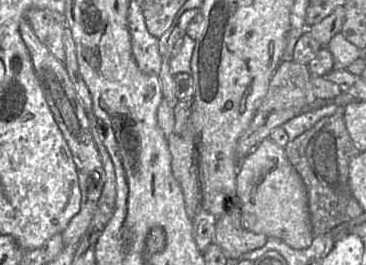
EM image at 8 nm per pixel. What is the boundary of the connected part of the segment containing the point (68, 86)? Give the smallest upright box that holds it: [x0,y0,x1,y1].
[19,19,105,246]

